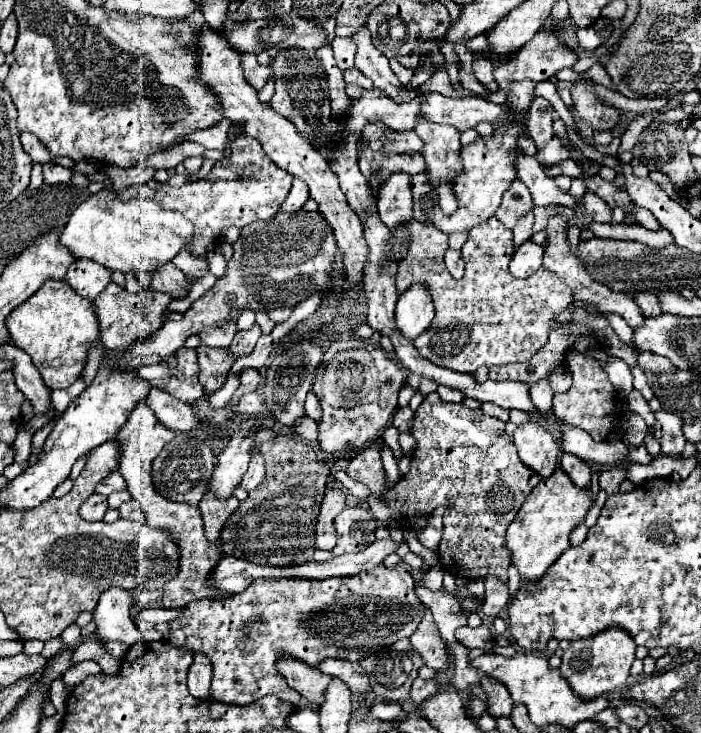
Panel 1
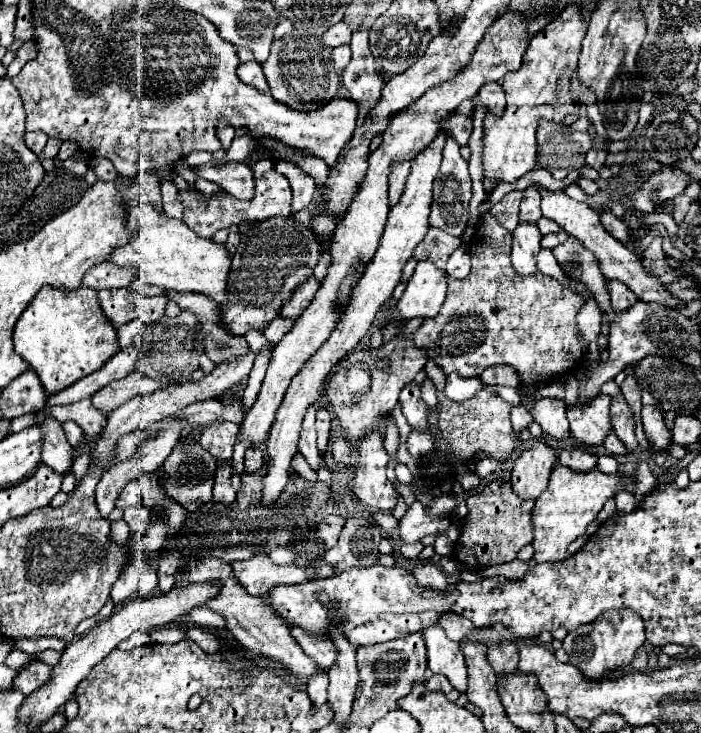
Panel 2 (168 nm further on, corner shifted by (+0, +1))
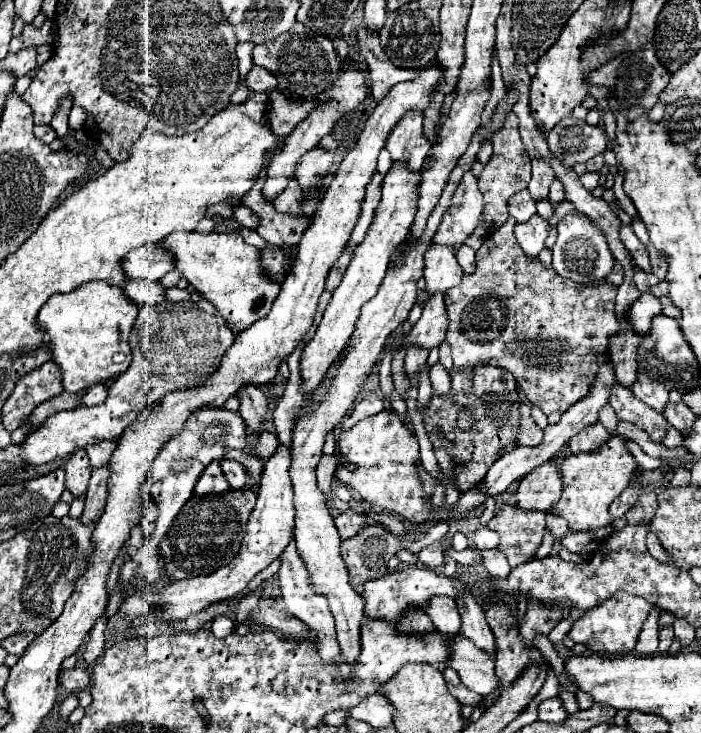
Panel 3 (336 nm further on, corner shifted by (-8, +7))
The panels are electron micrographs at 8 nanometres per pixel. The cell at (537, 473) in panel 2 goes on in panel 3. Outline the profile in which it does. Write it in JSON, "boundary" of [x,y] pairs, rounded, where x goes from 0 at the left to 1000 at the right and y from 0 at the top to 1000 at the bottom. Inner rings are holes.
{"boundary":[[[777,629],[757,645],[752,645],[738,664],[738,689],[746,694],[783,697],[800,678],[800,651],[792,629]]]}

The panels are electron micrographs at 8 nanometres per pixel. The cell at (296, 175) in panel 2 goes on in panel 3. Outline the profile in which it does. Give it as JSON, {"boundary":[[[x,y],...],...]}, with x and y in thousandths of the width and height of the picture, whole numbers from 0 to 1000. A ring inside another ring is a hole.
{"boundary":[[[447,203],[429,214],[429,225],[424,225],[424,247],[435,263],[452,255],[469,236],[475,222],[475,209],[461,203]]]}

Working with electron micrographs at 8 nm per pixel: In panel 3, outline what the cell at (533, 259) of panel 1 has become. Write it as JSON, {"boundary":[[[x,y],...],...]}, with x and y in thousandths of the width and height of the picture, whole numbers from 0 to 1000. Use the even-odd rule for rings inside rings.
{"boundary":[[[760,293],[755,302],[735,307],[735,323],[755,351],[766,351],[769,342],[777,337],[777,323],[783,321],[783,312],[786,307],[775,296]]]}

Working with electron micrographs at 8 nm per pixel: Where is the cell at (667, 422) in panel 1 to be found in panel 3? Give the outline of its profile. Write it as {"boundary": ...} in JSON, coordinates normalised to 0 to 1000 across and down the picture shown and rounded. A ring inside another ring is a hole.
{"boundary":[[[912,506],[912,514],[903,525],[903,539],[909,544],[914,544],[917,550],[923,550],[926,555],[932,555],[937,563],[946,563],[949,553],[951,553],[951,542],[954,542],[954,533],[946,523],[929,517],[920,506]]]}

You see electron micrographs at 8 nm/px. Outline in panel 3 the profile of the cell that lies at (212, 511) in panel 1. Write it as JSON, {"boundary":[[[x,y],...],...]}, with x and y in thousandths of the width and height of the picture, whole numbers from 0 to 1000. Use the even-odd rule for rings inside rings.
{"boundary":[[[324,626],[315,629],[315,637],[318,637],[318,645],[321,645],[330,667],[344,670],[350,664],[350,659],[352,659],[352,640],[344,632],[324,629]]]}

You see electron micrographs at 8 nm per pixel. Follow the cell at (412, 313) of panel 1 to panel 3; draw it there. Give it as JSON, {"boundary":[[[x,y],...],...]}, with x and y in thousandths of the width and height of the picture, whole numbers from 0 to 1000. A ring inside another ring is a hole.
{"boundary":[[[615,334],[606,345],[606,397],[618,400],[638,400],[649,389],[658,386],[660,370],[649,353],[649,342],[643,337]]]}

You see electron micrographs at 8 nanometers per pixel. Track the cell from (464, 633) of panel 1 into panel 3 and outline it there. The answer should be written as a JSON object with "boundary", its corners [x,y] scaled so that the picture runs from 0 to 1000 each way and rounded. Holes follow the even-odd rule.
{"boundary":[[[618,814],[618,820],[612,820],[606,836],[623,853],[626,864],[632,864],[632,866],[655,864],[658,839],[652,836],[649,817],[643,817],[643,814]]]}

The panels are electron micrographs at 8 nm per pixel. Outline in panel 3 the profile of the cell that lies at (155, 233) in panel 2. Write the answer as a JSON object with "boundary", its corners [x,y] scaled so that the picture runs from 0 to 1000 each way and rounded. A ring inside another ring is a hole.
{"boundary":[[[252,315],[224,332],[238,340],[250,353],[250,367],[270,383],[270,389],[290,400],[295,411],[307,416],[315,432],[332,449],[352,449],[369,432],[381,430],[392,405],[398,402],[398,386],[389,386],[372,372],[369,340],[352,334],[341,318],[264,318]]]}

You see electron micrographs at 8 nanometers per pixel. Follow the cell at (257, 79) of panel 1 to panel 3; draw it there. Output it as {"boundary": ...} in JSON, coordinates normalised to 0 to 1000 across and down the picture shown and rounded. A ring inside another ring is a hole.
{"boundary":[[[361,89],[355,102],[352,102],[352,119],[364,127],[367,124],[387,124],[387,121],[395,119],[395,108],[381,94],[372,94],[372,91]]]}

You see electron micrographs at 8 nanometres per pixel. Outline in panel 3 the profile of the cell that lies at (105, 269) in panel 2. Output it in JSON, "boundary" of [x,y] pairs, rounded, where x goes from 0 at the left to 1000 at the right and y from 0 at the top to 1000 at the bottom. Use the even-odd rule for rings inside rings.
{"boundary":[[[215,332],[184,342],[173,356],[173,367],[184,381],[227,383],[235,372],[241,372],[250,364],[247,364],[247,351],[241,351],[235,340]]]}

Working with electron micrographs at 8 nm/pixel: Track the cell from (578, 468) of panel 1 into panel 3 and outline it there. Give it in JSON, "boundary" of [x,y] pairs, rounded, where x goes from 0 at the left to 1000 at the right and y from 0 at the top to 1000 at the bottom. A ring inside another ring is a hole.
{"boundary":[[[854,577],[854,580],[843,580],[840,585],[832,585],[829,591],[823,591],[823,596],[817,596],[812,602],[812,613],[815,618],[840,618],[840,615],[852,615],[857,607],[863,607],[869,602],[869,591],[866,585]]]}

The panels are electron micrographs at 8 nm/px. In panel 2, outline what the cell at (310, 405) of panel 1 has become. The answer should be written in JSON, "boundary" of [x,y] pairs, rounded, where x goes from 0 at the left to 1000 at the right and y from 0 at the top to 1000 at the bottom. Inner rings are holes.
{"boundary":[[[455,558],[452,561],[452,610],[458,618],[466,615],[469,585],[472,585],[472,563],[466,558]]]}

